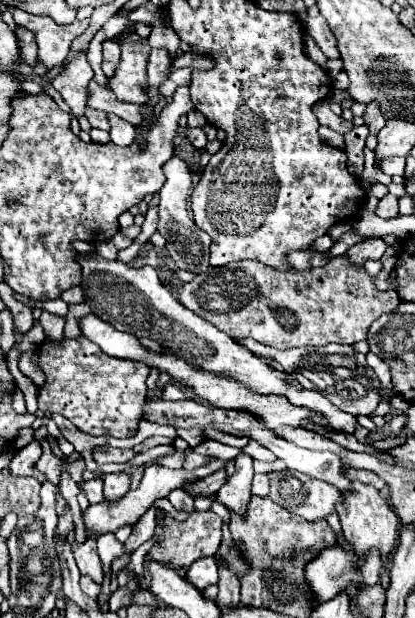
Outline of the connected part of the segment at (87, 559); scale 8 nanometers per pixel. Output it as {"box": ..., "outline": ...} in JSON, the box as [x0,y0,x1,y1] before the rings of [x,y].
{"box":[67,531,103,583],"outline":[[[74,531],[67,537],[67,541],[71,543],[77,567],[81,571],[81,575],[89,575],[95,583],[103,581],[103,569],[101,569],[101,559],[97,555],[97,541],[95,539],[87,539],[85,543],[77,543],[74,537]]]}

